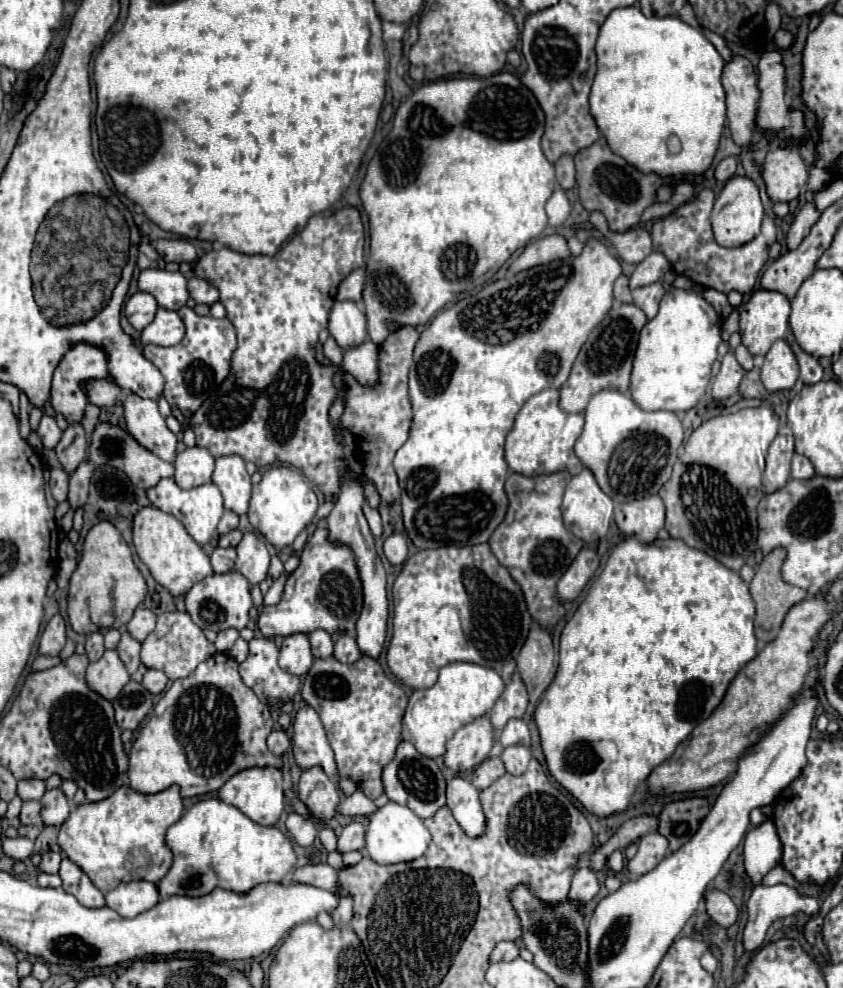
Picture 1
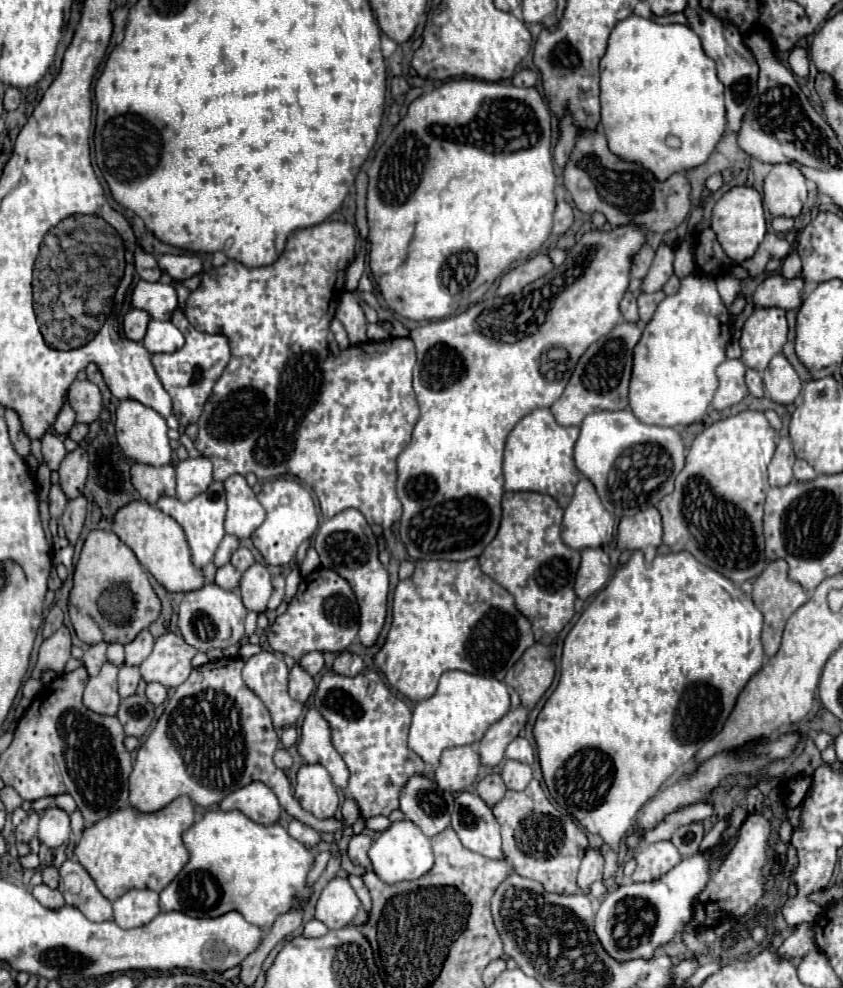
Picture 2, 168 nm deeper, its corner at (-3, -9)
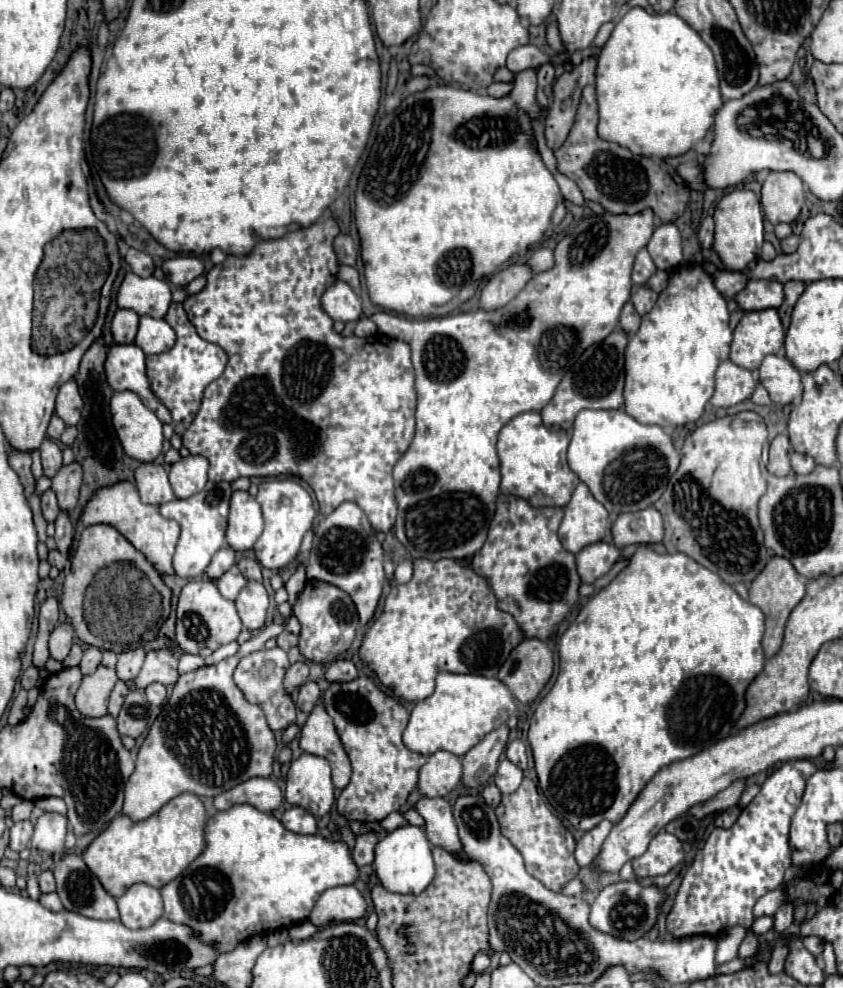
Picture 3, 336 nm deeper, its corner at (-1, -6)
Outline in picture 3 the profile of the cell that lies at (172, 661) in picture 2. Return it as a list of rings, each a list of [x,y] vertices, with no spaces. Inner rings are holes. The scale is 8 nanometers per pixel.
[[[159,649],[159,651],[149,651],[147,653],[143,669],[135,679],[135,685],[145,689],[151,683],[173,685],[177,679],[179,679],[177,659],[171,655],[169,649]]]

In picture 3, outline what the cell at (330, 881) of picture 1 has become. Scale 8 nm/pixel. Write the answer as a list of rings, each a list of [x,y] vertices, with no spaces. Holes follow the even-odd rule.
[[[355,885],[331,887],[317,899],[309,921],[315,927],[329,927],[343,921],[357,921],[367,915],[367,903]]]

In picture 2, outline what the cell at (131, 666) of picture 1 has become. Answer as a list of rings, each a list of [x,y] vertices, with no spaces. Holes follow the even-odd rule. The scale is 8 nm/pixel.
[[[125,664],[119,666],[119,694],[121,694],[121,698],[135,694],[139,680],[141,680],[139,666],[125,666]]]

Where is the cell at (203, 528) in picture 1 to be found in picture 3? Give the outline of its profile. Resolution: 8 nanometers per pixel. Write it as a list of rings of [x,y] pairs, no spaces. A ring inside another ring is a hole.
[[[207,481],[205,489],[195,493],[193,497],[173,499],[173,501],[159,507],[161,515],[165,519],[173,519],[181,525],[181,537],[179,537],[175,557],[173,557],[175,575],[185,577],[185,579],[199,577],[201,573],[205,573],[207,565],[211,563],[211,557],[227,545],[225,543],[225,529],[227,529],[227,513],[229,513],[231,495],[233,495],[233,489],[229,483]]]

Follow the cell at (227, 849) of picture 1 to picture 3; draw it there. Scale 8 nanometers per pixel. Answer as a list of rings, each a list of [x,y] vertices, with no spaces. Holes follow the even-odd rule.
[[[233,805],[209,817],[205,841],[205,851],[177,879],[161,889],[161,897],[165,901],[165,919],[197,931],[197,939],[217,947],[219,953],[233,951],[233,947],[247,937],[269,935],[277,929],[307,921],[315,901],[325,889],[353,885],[361,875],[345,841],[331,841],[319,833],[299,835],[287,831],[273,813],[261,813],[251,805]]]

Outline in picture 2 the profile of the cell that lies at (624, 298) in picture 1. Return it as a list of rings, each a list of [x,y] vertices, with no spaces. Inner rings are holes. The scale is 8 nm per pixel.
[[[625,292],[623,300],[621,300],[621,314],[627,322],[637,322],[639,316],[637,316],[637,302],[635,302],[635,296],[631,292]]]

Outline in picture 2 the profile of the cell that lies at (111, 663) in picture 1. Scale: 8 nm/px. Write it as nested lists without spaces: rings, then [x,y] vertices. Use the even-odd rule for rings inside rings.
[[[105,662],[101,672],[89,678],[83,694],[83,702],[97,714],[117,714],[119,692],[117,692],[117,666]]]

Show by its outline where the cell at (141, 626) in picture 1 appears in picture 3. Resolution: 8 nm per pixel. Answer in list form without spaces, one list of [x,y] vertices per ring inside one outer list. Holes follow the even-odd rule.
[[[137,647],[137,649],[129,649],[125,653],[119,655],[119,661],[117,661],[117,677],[121,681],[131,681],[137,677],[137,673],[141,671],[141,665],[143,665],[143,659],[145,659],[145,651],[143,647]]]

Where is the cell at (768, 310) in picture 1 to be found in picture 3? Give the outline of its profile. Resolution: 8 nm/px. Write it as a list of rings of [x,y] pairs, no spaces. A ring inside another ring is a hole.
[[[777,309],[747,311],[733,331],[729,359],[749,371],[759,369],[765,355],[781,351],[783,339],[785,331]]]

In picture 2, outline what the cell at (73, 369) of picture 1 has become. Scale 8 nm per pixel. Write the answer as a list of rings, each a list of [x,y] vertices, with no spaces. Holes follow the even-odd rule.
[[[65,400],[65,404],[63,404],[63,408],[61,408],[61,412],[59,412],[53,428],[55,428],[57,434],[65,436],[75,424],[77,424],[75,422],[75,410],[71,410],[71,406],[67,406],[67,400]]]

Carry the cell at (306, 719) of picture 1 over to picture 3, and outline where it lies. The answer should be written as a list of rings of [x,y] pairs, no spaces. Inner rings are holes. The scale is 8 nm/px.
[[[317,705],[313,707],[307,723],[301,729],[299,747],[307,753],[325,757],[333,769],[333,785],[337,789],[345,789],[351,779],[351,763],[343,749],[343,743],[335,731],[333,719],[329,713]]]

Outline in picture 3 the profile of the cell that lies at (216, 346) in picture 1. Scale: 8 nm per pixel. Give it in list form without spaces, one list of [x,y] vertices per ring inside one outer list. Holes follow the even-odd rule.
[[[171,303],[165,321],[173,327],[177,333],[177,341],[171,351],[159,353],[159,355],[147,355],[145,367],[147,367],[147,377],[151,383],[151,391],[157,395],[157,399],[169,409],[173,417],[173,429],[177,435],[183,435],[189,423],[193,421],[195,413],[199,411],[203,389],[217,379],[225,365],[227,365],[227,353],[205,339],[201,339],[193,327],[193,323],[187,319],[187,313],[181,303]]]

